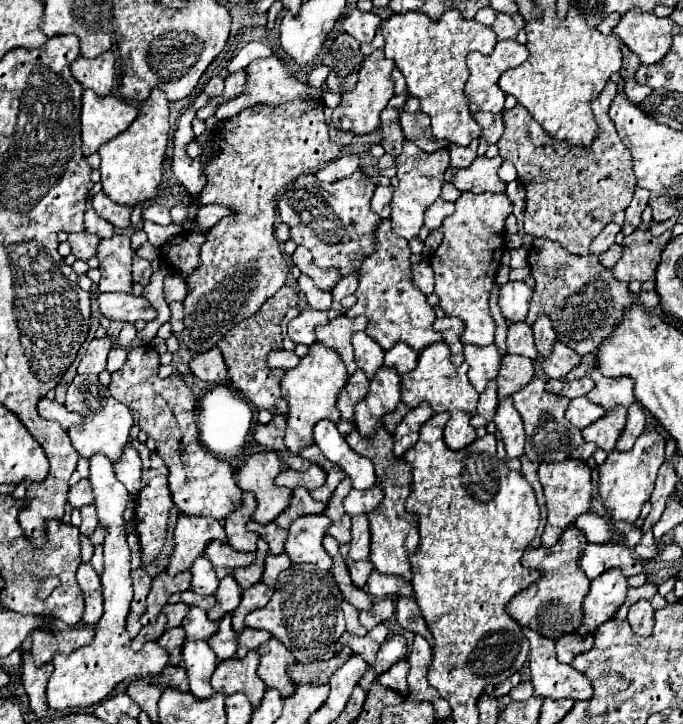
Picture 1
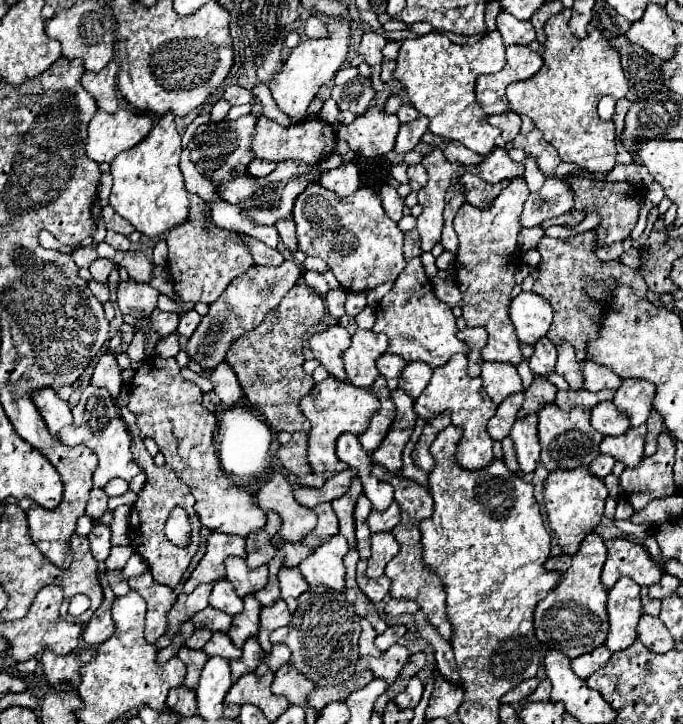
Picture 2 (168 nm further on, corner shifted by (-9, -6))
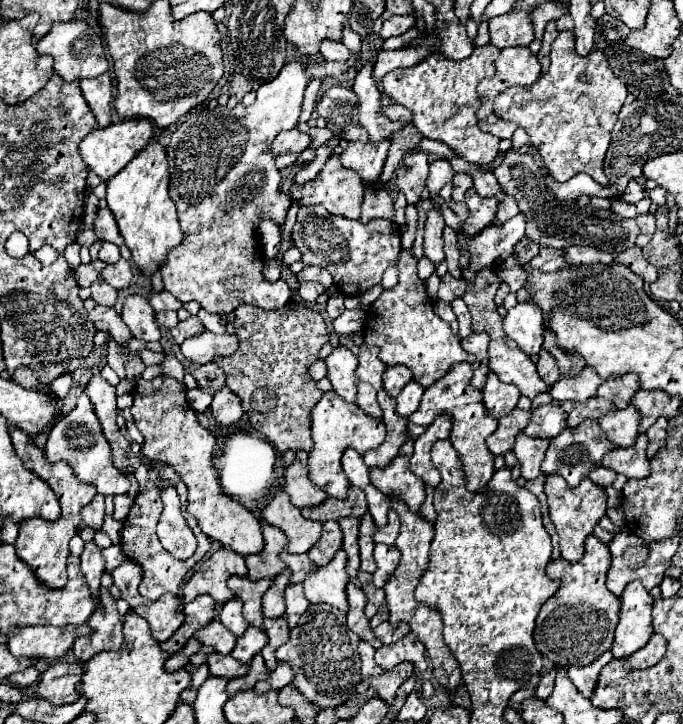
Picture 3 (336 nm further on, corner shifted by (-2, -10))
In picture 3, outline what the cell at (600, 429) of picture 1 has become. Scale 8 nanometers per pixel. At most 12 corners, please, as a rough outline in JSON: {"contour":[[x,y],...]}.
{"contour":[[646,434],[602,460],[626,478],[648,476]]}

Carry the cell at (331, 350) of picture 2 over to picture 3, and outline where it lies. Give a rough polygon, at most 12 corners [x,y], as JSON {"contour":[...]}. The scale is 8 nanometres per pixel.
{"contour":[[336,346],[324,362],[332,390],[356,402],[356,356]]}

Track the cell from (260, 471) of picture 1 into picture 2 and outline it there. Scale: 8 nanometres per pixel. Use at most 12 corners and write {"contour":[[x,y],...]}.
{"contour":[[281,472],[259,484],[263,510],[281,516],[279,536],[301,542],[317,526],[317,514],[293,498]]}

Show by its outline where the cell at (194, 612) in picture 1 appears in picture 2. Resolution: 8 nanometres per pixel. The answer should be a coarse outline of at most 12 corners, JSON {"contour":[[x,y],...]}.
{"contour":[[215,632],[205,644],[207,656],[239,660],[241,648],[227,634]]}

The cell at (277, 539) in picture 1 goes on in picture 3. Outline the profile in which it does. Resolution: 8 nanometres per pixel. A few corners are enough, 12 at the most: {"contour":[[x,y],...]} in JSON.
{"contour":[[284,554],[290,582],[302,582],[316,568],[306,554]]}

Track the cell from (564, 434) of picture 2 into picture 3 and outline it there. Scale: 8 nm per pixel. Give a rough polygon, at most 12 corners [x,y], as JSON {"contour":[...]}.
{"contour":[[596,420],[550,440],[542,472],[568,486],[614,446]]}

